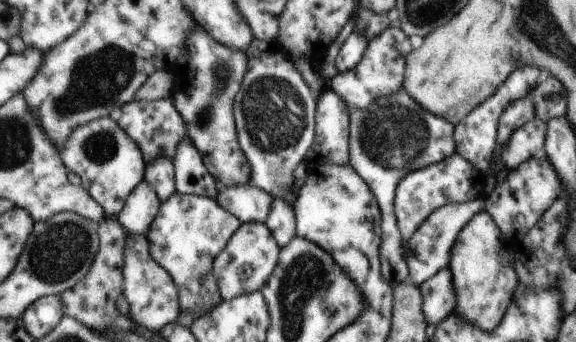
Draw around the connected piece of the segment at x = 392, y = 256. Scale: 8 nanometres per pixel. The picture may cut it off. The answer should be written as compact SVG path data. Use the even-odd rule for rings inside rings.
M400 88L388 98L376 100L372 106L360 110L360 122L352 124L352 136L360 138L350 139L349 164L354 171L366 182L372 190L380 208L381 238L380 261L381 274L386 283L394 291L396 284L409 279L409 270L403 255L404 238L400 235L395 216L394 200L398 182L414 170L424 168L430 164L437 164L456 153L454 146L454 125L446 122L440 116L428 114L428 110L420 108L416 100L412 100L404 88ZM380 152L380 158L378 158ZM380 160L380 166L378 166Z

